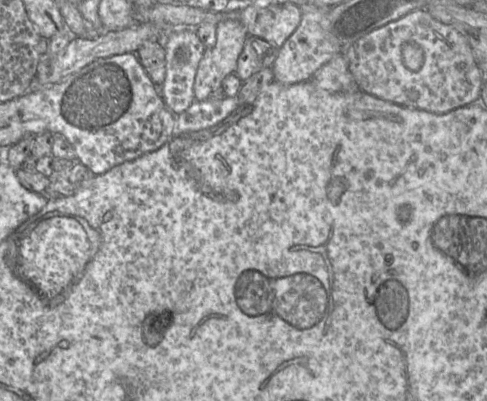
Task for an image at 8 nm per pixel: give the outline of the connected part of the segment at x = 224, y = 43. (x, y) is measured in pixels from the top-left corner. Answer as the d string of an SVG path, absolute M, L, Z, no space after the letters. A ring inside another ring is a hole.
M226 18L216 25L215 44L205 48L195 75L195 100L207 99L227 75L235 73L247 37L245 27L238 19Z

